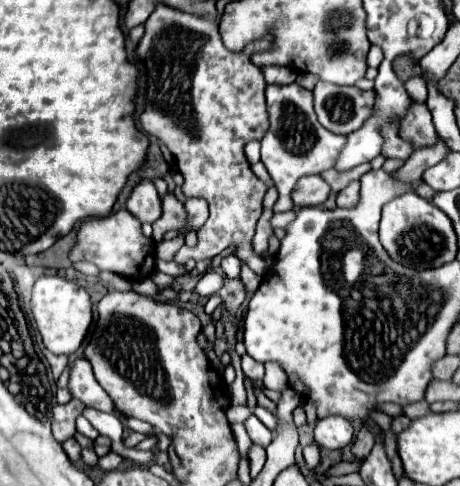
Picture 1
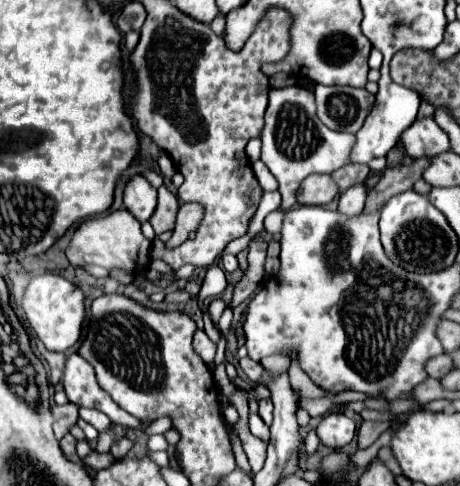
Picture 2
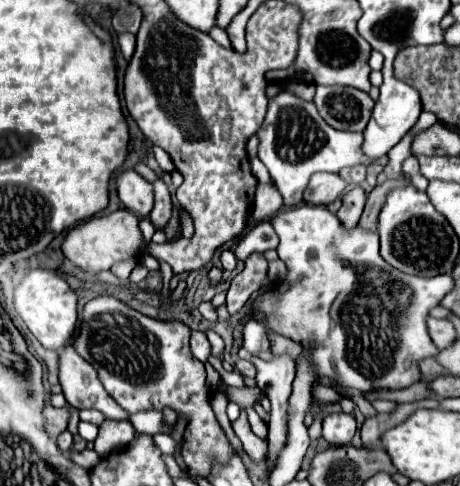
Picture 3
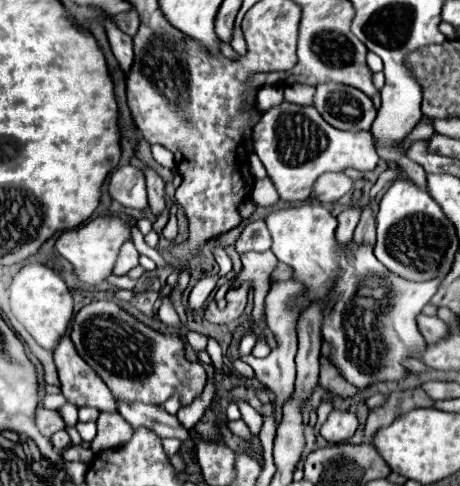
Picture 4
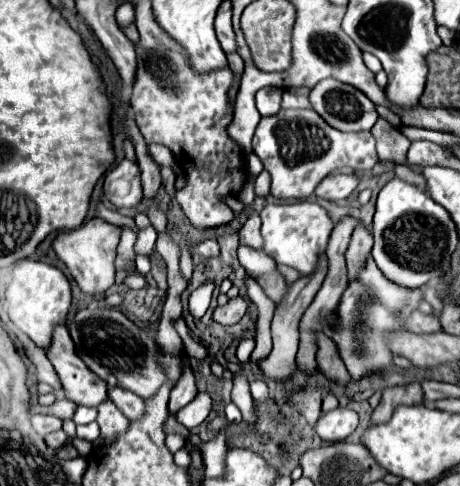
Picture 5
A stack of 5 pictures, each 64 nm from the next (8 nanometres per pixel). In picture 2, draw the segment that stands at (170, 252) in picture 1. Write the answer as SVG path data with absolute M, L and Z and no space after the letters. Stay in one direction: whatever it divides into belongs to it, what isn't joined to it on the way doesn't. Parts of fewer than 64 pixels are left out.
M188 202L180 206L178 218L176 218L176 228L172 238L166 242L166 248L176 248L180 246L190 232L196 232L196 226L200 226L200 220L204 216L204 206L196 204L196 202Z

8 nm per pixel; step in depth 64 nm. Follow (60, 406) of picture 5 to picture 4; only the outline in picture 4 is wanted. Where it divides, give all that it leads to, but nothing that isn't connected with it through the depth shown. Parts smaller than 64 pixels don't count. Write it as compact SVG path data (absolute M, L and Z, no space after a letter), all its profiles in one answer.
M64 404L64 406L60 408L60 414L62 414L66 426L74 426L74 424L78 422L78 408L72 406L72 404Z

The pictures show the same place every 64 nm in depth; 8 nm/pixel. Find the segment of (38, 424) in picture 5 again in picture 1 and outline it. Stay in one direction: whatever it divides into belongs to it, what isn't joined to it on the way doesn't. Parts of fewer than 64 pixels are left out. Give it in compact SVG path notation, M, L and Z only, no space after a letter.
M72 398L72 400L70 400L68 404L64 404L64 406L54 406L52 434L54 434L54 438L56 438L58 442L64 442L64 440L68 440L68 438L74 436L74 430L76 430L74 420L76 420L78 414L82 414L84 408L86 408L86 406L84 406L80 400L76 400L76 398Z

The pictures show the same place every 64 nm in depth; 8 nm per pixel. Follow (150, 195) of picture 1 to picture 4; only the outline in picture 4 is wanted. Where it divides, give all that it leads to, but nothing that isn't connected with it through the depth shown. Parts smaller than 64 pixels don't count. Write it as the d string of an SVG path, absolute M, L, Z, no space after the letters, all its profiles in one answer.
M130 164L120 166L110 174L110 196L126 208L146 210L148 196L146 196L144 174Z

